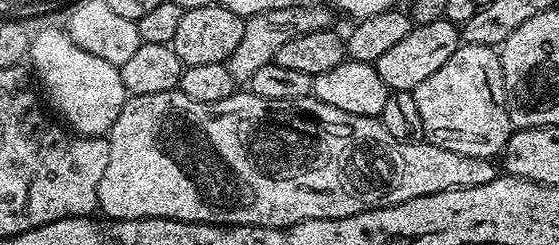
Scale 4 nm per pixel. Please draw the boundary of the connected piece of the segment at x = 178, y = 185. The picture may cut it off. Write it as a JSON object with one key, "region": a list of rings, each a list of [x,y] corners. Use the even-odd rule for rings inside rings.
{"region":[[[181,90],[151,92],[150,94],[132,95],[119,112],[115,124],[109,129],[109,159],[107,172],[99,180],[97,204],[100,213],[109,220],[143,220],[144,218],[166,218],[180,222],[206,222],[208,226],[266,226],[279,228],[294,226],[307,220],[335,220],[362,214],[368,210],[382,210],[395,204],[403,204],[419,196],[431,196],[435,192],[447,192],[455,188],[479,188],[479,184],[491,184],[499,176],[499,166],[493,158],[463,156],[439,148],[435,142],[400,142],[387,132],[387,128],[377,118],[355,116],[343,112],[331,104],[323,104],[315,97],[299,100],[267,100],[248,92],[235,92],[227,100],[215,104],[199,104],[191,96],[183,96]]]}

